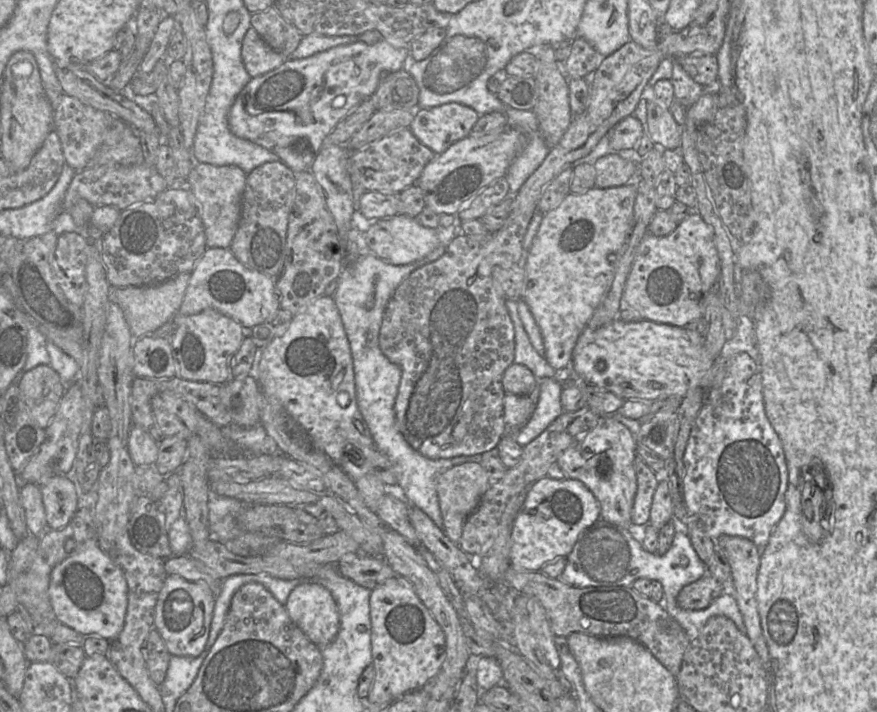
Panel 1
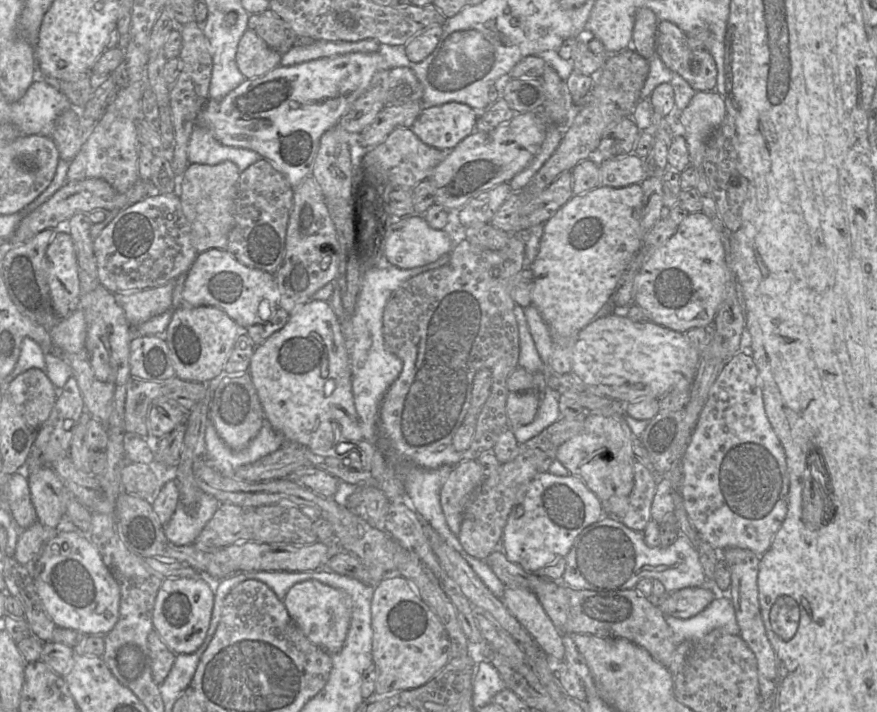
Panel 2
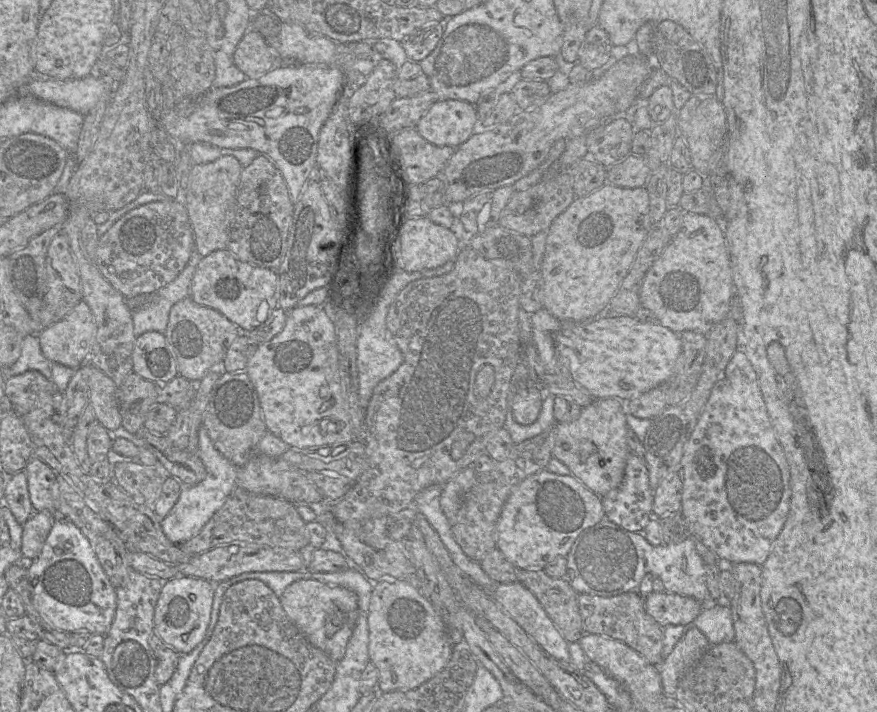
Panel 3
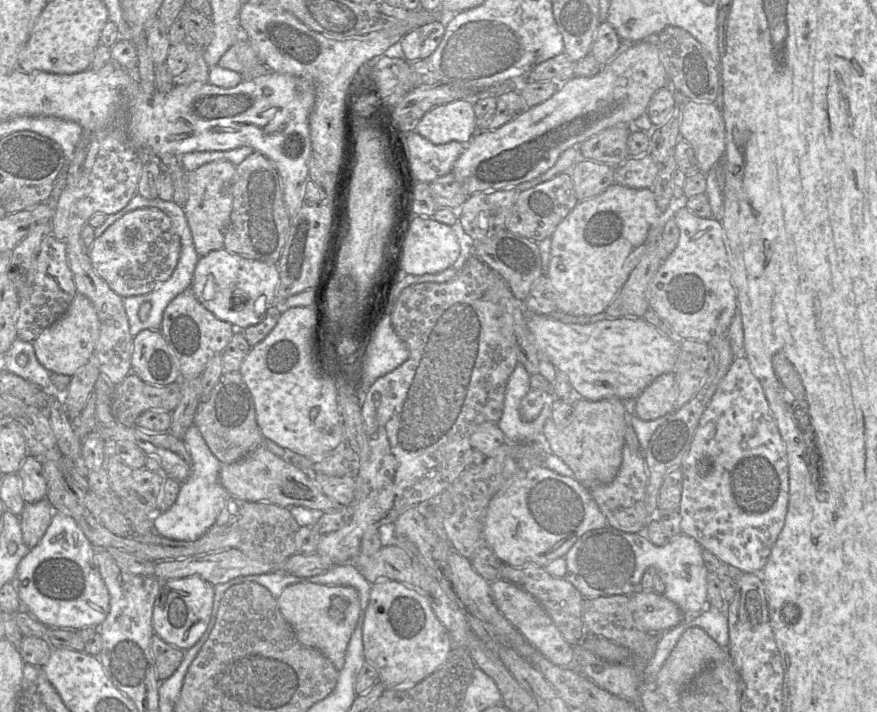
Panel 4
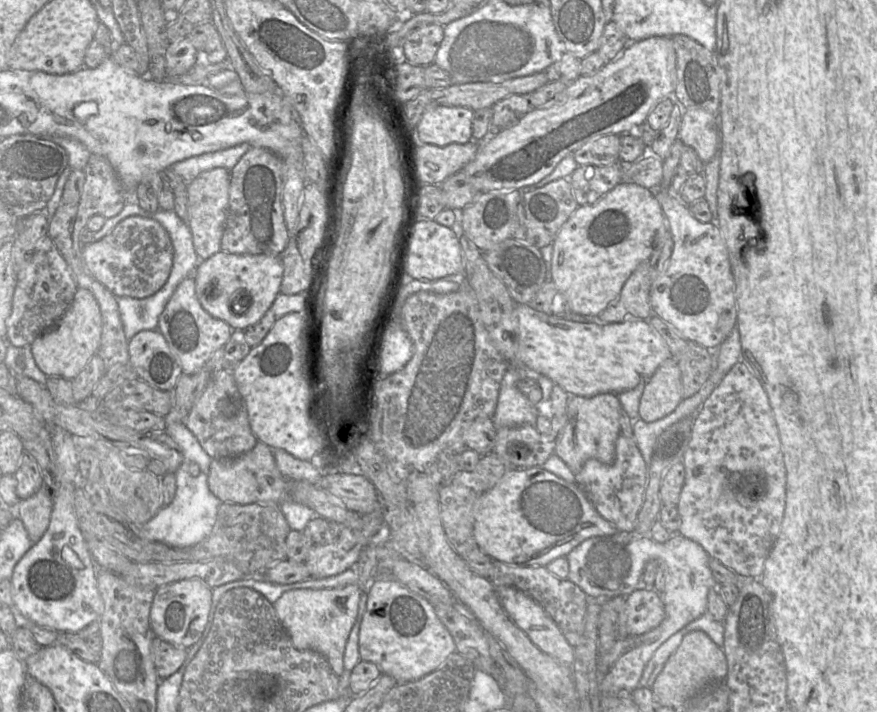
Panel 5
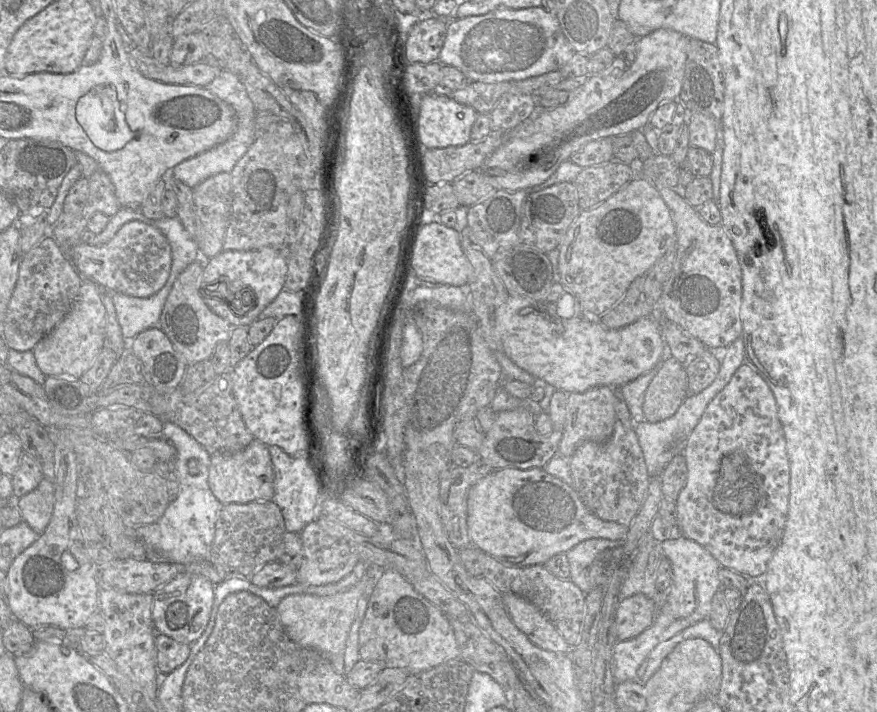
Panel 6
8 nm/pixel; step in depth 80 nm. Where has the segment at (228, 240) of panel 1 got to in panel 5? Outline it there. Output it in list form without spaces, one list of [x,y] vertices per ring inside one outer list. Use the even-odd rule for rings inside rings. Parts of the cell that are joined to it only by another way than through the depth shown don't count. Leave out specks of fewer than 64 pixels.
[[[214,168],[202,172],[193,181],[187,182],[189,229],[194,249],[200,260],[206,260],[221,250],[228,209],[231,170]]]

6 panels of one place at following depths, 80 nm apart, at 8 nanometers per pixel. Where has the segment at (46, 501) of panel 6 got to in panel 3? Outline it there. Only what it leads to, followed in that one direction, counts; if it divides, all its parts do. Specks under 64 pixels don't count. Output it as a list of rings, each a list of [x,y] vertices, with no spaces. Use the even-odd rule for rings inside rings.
[[[35,511],[22,525],[21,551],[26,562],[40,553],[57,516],[53,512]]]

